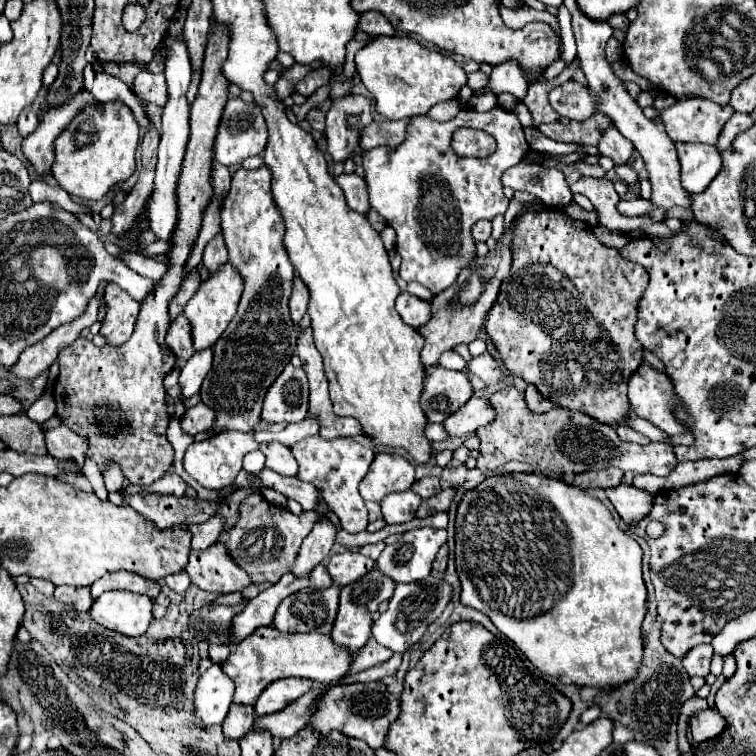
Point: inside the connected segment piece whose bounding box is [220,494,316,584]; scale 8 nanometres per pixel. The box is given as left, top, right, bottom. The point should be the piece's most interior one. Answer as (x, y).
(265, 542)

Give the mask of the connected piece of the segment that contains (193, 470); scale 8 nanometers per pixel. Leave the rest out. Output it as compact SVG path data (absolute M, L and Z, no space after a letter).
M220 432L210 440L204 442L192 442L184 454L184 470L204 488L208 490L220 490L234 482L238 472L242 470L242 458L244 454L258 450L258 444L252 440L252 434L244 432Z

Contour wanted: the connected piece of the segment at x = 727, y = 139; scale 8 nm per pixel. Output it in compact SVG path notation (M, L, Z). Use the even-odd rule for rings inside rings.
M734 112L732 118L724 124L724 128L722 128L722 132L720 132L720 138L718 138L718 142L716 142L716 150L718 150L718 152L728 150L730 144L732 144L732 140L736 138L736 134L744 132L744 130L750 128L752 124L754 124L754 122L752 122L752 118L750 118L748 114Z

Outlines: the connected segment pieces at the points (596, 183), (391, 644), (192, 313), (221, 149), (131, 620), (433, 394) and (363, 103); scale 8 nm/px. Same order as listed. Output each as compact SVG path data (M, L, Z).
M582 176L578 182L574 182L570 186L570 190L572 190L572 194L584 194L594 204L596 212L600 214L602 226L628 234L636 228L646 228L646 224L650 224L650 220L646 220L646 218L628 218L628 216L620 216L616 212L616 204L618 204L620 196L616 194L616 190L608 178Z
M428 576L428 578L424 578L420 582L412 582L412 584L396 584L394 596L390 598L388 612L382 614L372 624L372 638L378 640L378 644L390 648L392 652L402 654L422 638L426 628L444 612L444 608L450 600L452 600L452 586L442 578Z
M226 262L226 264L218 266L218 270L212 272L210 278L204 280L200 284L198 292L188 300L188 304L184 306L184 314L192 324L192 340L194 340L196 350L210 348L220 338L220 334L226 330L228 322L236 314L242 288L244 288L244 280L242 280L240 272L230 262Z
M230 98L224 108L214 144L216 162L230 166L230 164L240 164L248 156L260 156L266 148L266 140L268 140L268 132L260 106L256 102L244 102L242 98Z
M104 592L90 608L92 618L124 636L142 636L152 622L152 598L130 592Z
M436 366L424 380L422 410L430 422L444 422L470 400L470 380L464 372Z
M346 94L332 100L324 132L328 140L328 154L334 162L342 162L352 156L362 128L372 122L370 106L370 98L360 94Z

